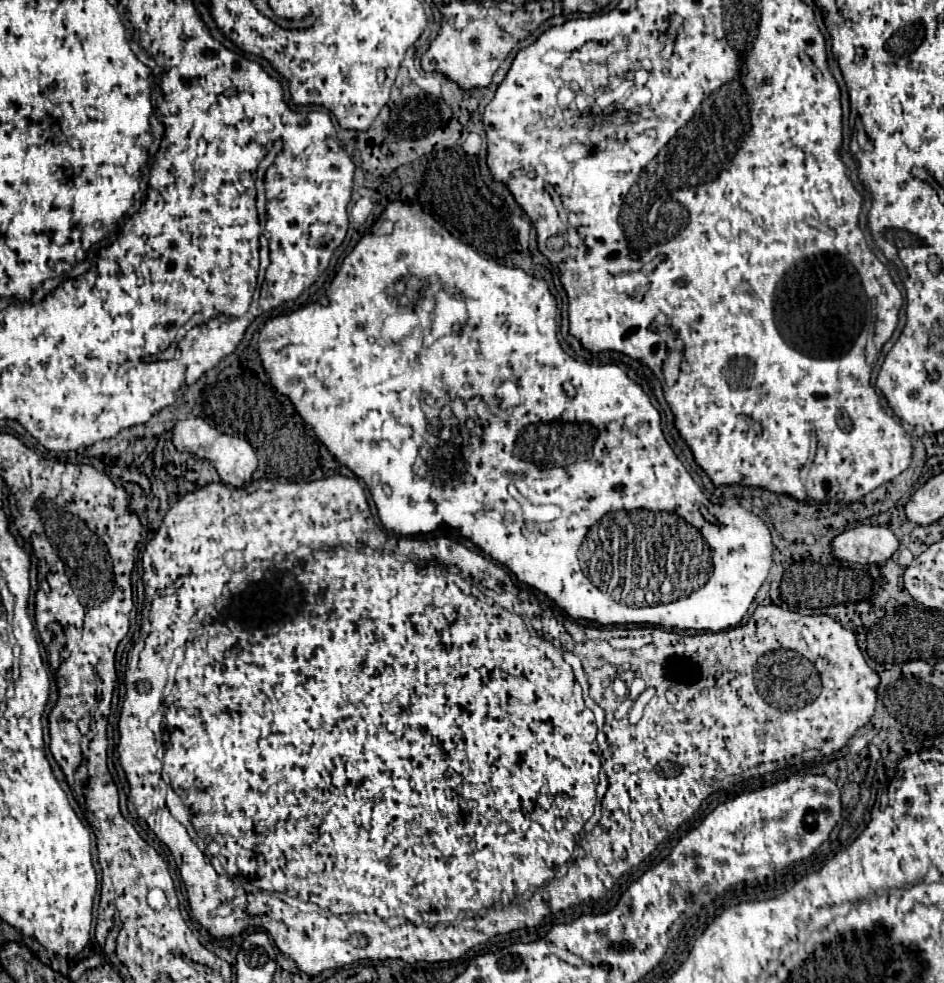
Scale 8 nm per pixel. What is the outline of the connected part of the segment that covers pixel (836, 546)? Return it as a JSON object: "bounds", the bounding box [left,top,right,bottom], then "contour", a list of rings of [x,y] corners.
{"bounds":[831,526,897,564],"contour":[[[855,526],[831,540],[831,556],[859,564],[883,564],[897,546],[895,534],[883,526]]]}

